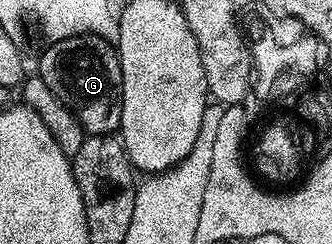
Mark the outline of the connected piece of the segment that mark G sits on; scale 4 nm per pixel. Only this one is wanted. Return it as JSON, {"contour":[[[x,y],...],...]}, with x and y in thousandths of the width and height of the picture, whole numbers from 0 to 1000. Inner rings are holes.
{"contour":[[[241,139],[175,156],[145,184],[111,254],[108,299],[130,344],[190,410],[259,553],[352,549],[364,525],[364,266],[343,176],[283,139]]]}

